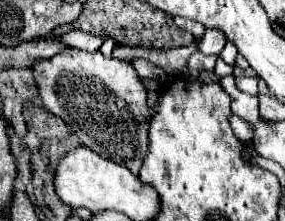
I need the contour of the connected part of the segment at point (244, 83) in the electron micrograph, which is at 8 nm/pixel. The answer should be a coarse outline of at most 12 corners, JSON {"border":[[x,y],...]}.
{"border":[[258,77],[236,78],[242,91],[258,94]]}

